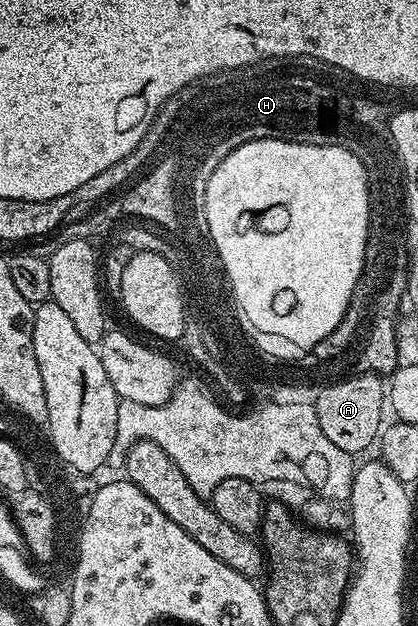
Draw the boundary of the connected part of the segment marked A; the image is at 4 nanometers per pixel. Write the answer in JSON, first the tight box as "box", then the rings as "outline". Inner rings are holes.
{"box":[315,373,387,453],"outline":[[[357,373],[354,376],[354,379],[342,378],[332,390],[325,388],[324,394],[315,402],[319,425],[323,433],[327,433],[327,441],[350,453],[367,450],[369,442],[378,438],[383,427],[381,407],[383,411],[387,403],[386,388],[377,375]]]}

